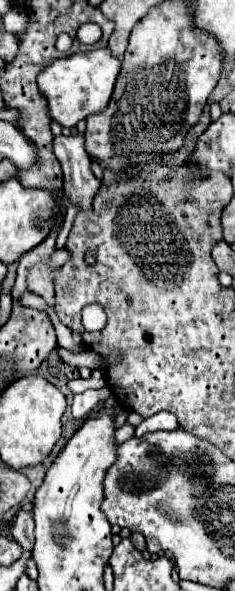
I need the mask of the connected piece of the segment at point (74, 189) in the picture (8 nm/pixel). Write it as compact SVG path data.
M74 133L54 137L54 155L64 171L64 189L68 189L68 199L78 203L82 211L88 211L96 189L100 189L100 181L90 169L90 157L84 149L84 135Z

